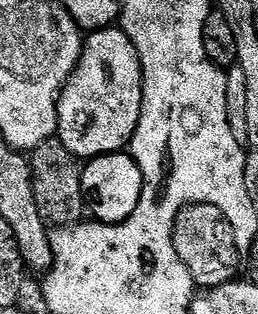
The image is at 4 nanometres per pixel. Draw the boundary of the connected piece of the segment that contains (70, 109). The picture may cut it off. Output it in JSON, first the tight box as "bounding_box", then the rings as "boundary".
{"bounding_box":[56,27,144,159],"boundary":[[[109,27],[89,32],[84,37],[84,49],[80,53],[78,63],[64,84],[58,99],[58,123],[56,131],[61,143],[77,159],[105,157],[108,153],[127,150],[132,143],[132,136],[138,127],[138,119],[142,115],[142,95],[144,94],[144,76],[142,63],[138,59],[138,51],[134,43],[126,36],[123,29]]]}

